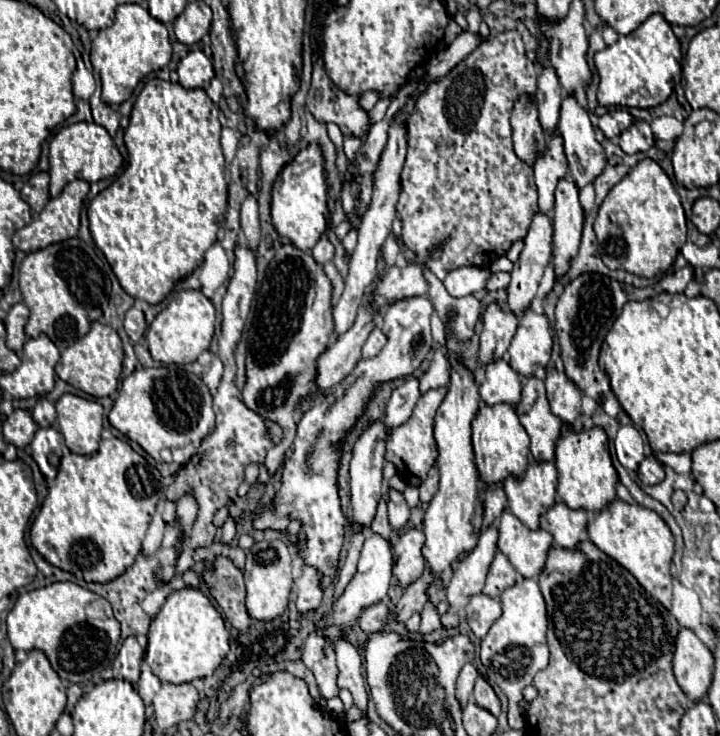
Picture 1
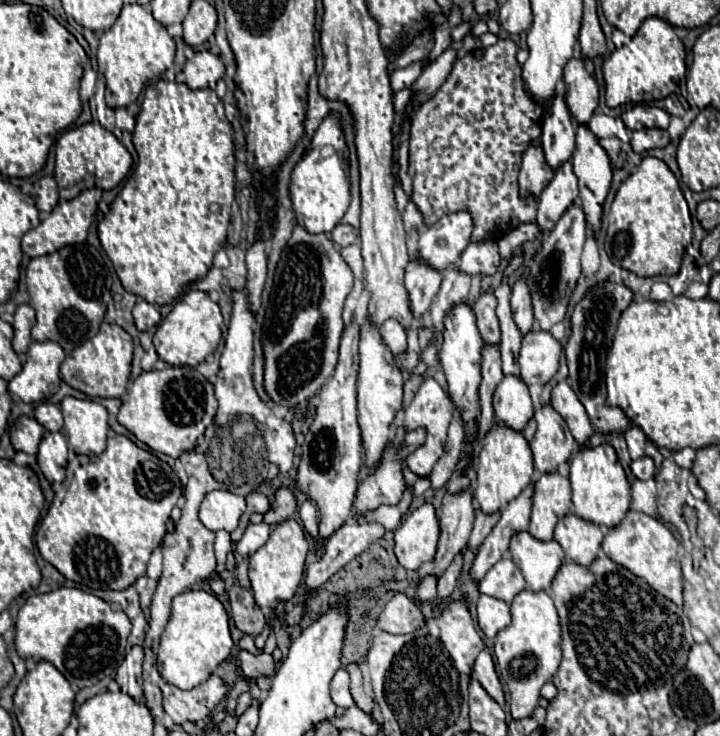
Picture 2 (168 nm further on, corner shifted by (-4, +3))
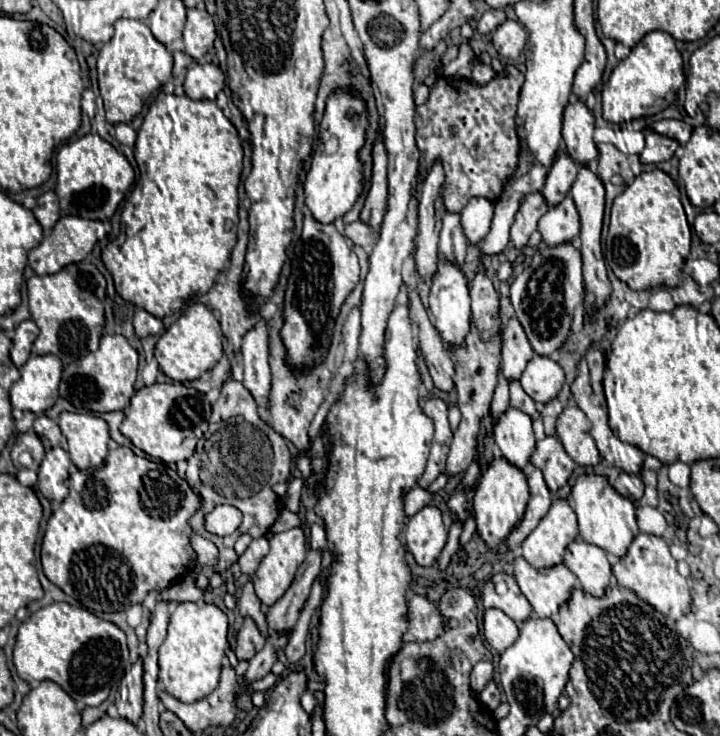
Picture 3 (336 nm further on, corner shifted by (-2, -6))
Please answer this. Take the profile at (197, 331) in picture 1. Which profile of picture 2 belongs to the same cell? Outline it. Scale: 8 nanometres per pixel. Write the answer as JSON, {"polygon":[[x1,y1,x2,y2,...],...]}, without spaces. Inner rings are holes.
{"polygon":[[189,290,183,294,169,316,159,324,153,344,161,360,165,360,171,366,197,366,201,364,209,354,215,352,222,339,222,330,224,318,220,307,213,302,205,292,201,290]]}

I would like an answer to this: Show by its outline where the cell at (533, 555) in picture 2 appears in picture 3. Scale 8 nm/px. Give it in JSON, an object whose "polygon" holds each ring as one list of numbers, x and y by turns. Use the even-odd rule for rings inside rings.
{"polygon":[[521,555,513,561,515,579,539,617,551,617,561,603,569,599,569,591,579,585,575,575,557,563,549,569,535,569]]}

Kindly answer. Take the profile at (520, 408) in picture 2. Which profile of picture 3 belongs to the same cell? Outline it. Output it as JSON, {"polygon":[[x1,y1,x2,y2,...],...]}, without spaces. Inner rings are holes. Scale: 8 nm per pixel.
{"polygon":[[509,407,495,423,495,443,507,461,525,469,529,455,535,449,531,417,517,407]]}

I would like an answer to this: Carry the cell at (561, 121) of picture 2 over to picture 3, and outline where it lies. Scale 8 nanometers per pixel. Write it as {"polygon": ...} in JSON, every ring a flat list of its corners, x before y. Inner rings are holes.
{"polygon":[[559,153,555,159,555,167,551,167,551,175,547,175,547,183,543,187,543,197,549,205,557,205,569,193,577,175,577,165,567,153]]}

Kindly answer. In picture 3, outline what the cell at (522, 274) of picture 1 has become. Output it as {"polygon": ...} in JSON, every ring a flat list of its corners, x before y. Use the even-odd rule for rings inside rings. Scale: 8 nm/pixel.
{"polygon":[[511,317,503,325,501,371,503,371,505,379,519,379,531,357,533,357,533,347,529,345,529,339,527,339,521,323,515,317]]}

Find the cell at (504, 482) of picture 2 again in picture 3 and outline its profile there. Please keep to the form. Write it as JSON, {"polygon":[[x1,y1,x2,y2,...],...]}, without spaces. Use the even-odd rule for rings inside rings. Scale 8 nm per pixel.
{"polygon":[[503,457,493,459,481,477,481,483,479,483,479,487,475,491,475,499,473,499,479,537,489,547,505,547,503,541,511,533,511,529,521,521,527,501,529,501,527,475]]}

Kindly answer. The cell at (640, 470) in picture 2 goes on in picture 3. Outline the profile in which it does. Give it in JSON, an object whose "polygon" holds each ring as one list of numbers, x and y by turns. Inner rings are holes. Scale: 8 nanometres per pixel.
{"polygon":[[627,473,617,475,617,477,613,479,613,487,615,487,623,497,627,497,627,499,631,499,631,501,641,499,641,495,643,495,641,489,645,489,645,485,643,485,643,481,641,481,639,475,633,475,633,479,631,479,631,475,627,475]]}

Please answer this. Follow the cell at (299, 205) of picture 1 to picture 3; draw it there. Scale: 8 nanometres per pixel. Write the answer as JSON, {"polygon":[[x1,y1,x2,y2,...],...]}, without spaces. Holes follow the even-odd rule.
{"polygon":[[335,91,319,125,319,147,313,151,311,169,307,171,303,183,305,205,313,213,315,221,327,225,335,219,341,219,357,201,361,193,361,163,357,151,365,143,365,129,367,129,367,111,361,99,347,95,343,91]]}

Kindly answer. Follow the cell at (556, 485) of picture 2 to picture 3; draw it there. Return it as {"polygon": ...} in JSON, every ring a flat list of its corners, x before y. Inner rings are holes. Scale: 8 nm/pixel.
{"polygon":[[557,497,537,529,521,545,521,555,533,567,551,567,561,563,565,547,577,537,577,519,571,505]]}

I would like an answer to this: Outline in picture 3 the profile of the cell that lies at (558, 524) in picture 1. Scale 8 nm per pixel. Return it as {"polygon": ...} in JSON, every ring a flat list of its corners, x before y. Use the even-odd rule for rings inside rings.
{"polygon":[[575,539,563,553,563,563,579,579,583,591,601,597,611,583,611,563,607,553,583,539]]}

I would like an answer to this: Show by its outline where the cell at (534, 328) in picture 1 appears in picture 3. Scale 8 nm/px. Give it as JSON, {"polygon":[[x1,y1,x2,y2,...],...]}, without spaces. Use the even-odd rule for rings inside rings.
{"polygon":[[533,355,533,359,527,363,523,375,521,375,521,387,525,393,539,403,547,403,553,397,557,397,559,389,565,383,563,369,557,361,543,355]]}

